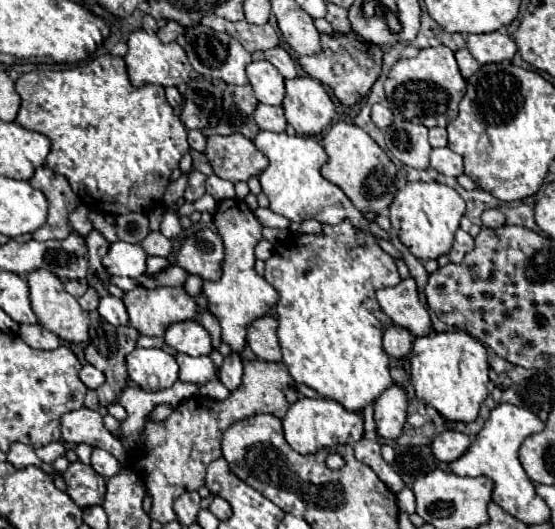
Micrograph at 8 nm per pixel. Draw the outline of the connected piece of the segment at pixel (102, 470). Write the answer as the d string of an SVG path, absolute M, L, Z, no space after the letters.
M93 449L93 453L91 453L91 467L103 479L109 479L109 477L113 477L113 475L123 471L123 465L109 451L103 451L103 449Z

